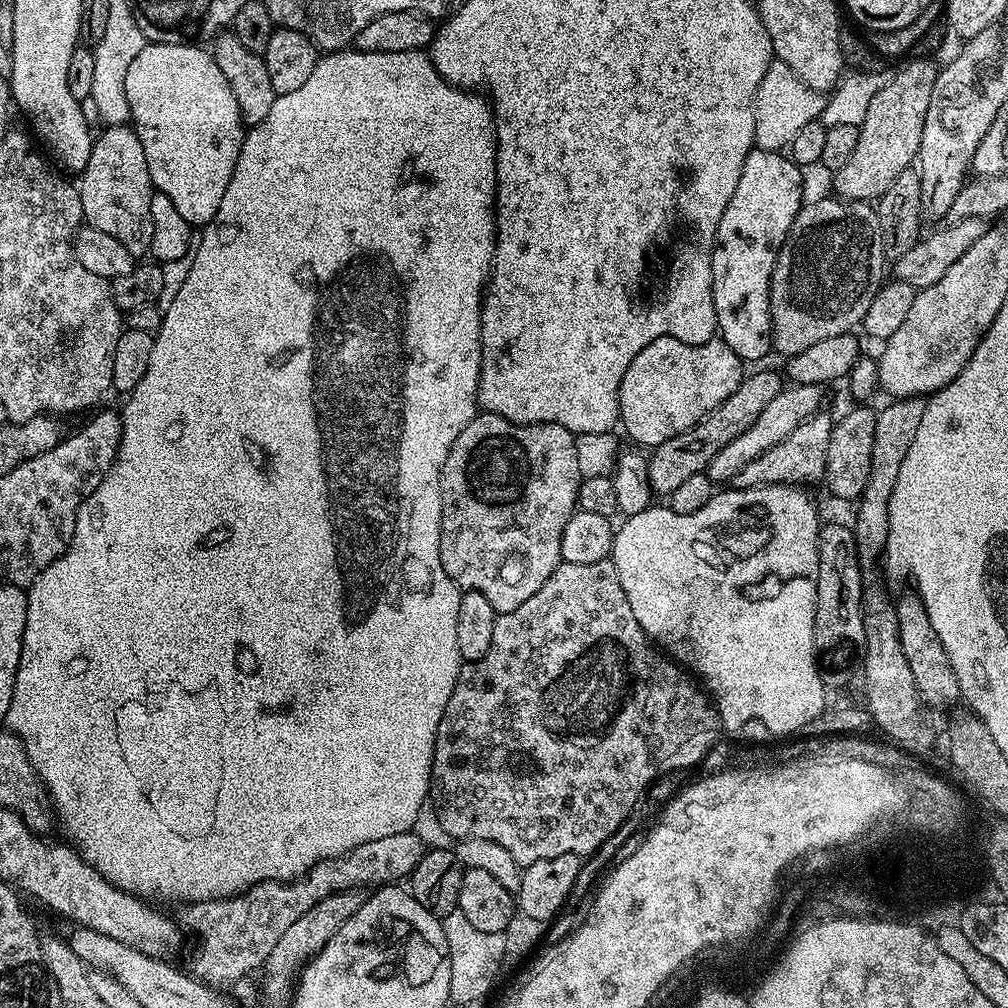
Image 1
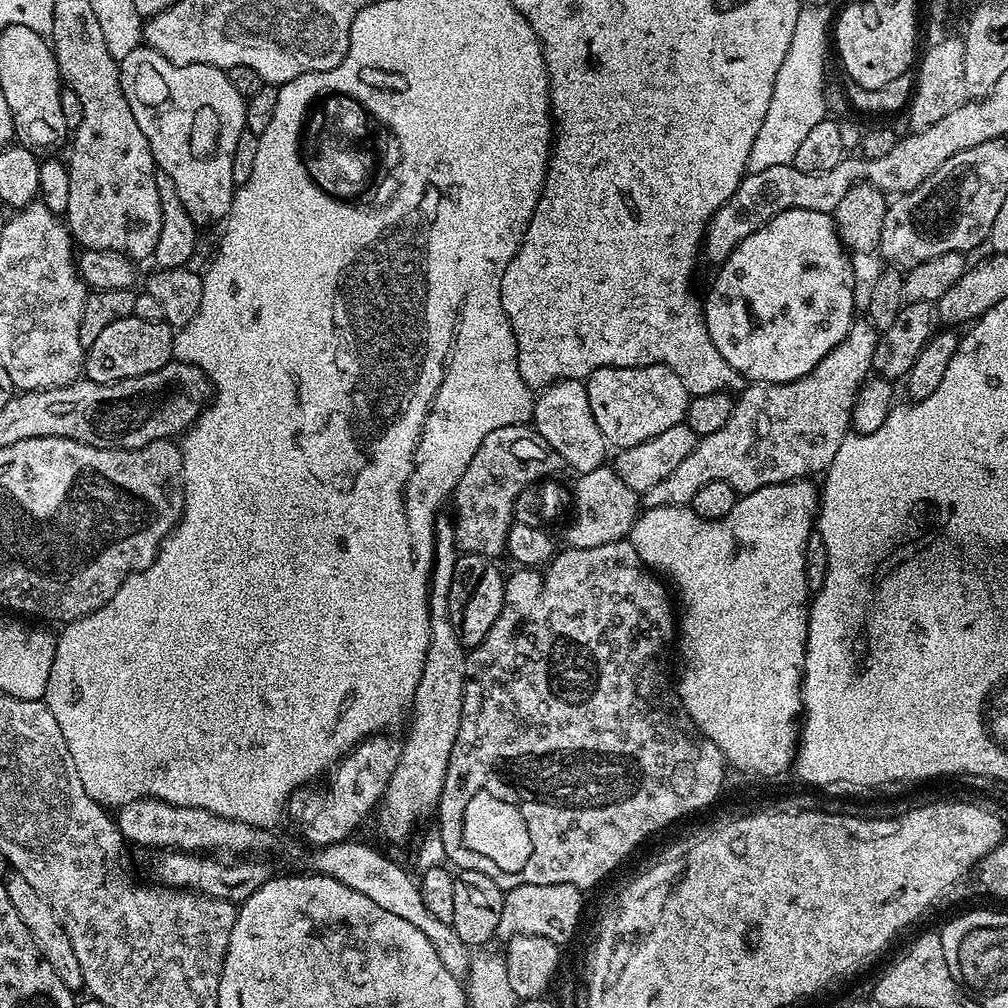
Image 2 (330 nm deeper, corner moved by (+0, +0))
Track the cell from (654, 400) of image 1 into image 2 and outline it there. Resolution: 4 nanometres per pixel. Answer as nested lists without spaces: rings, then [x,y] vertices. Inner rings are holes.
[[[642,364],[639,368],[601,366],[588,373],[586,387],[598,430],[617,449],[641,444],[662,430],[670,430],[670,426],[681,423],[688,414],[688,388],[667,364]]]

